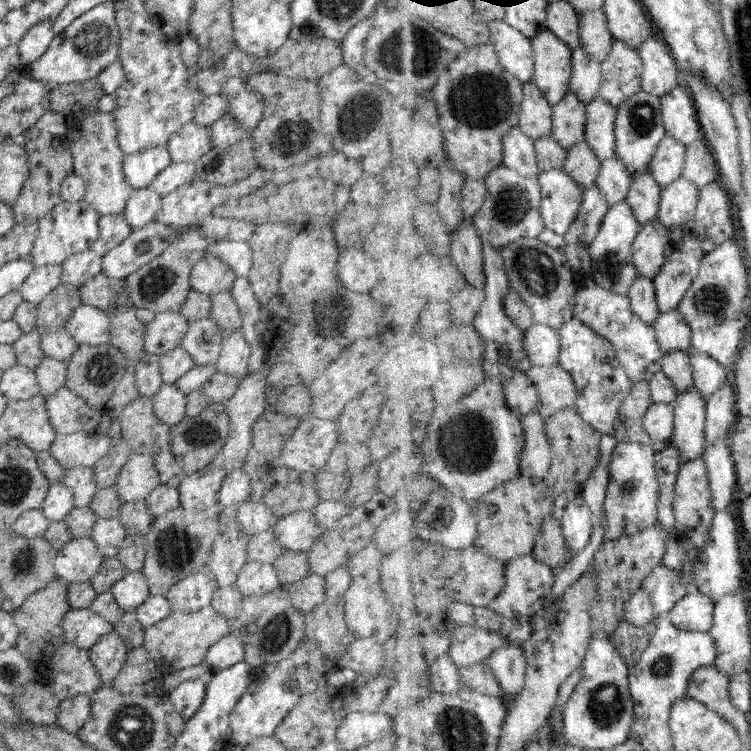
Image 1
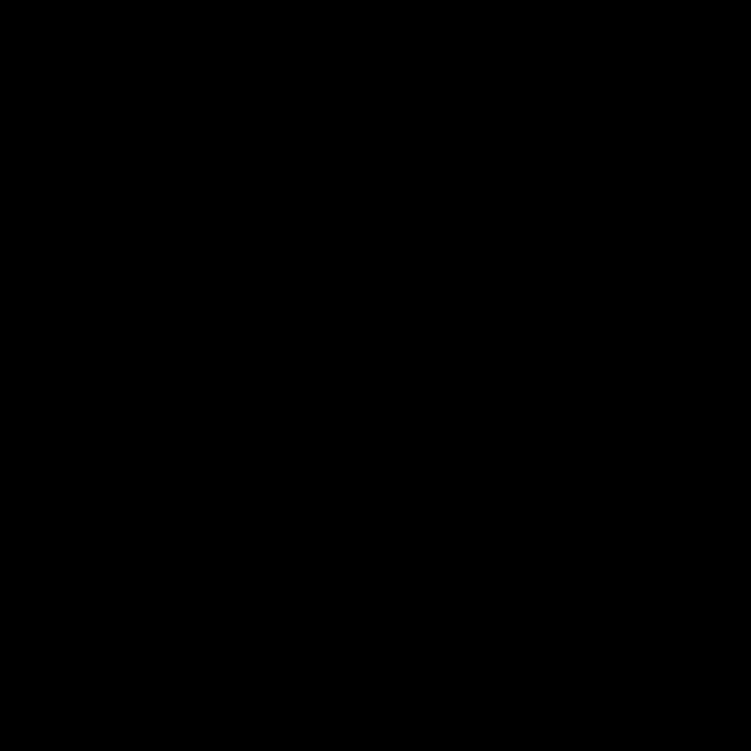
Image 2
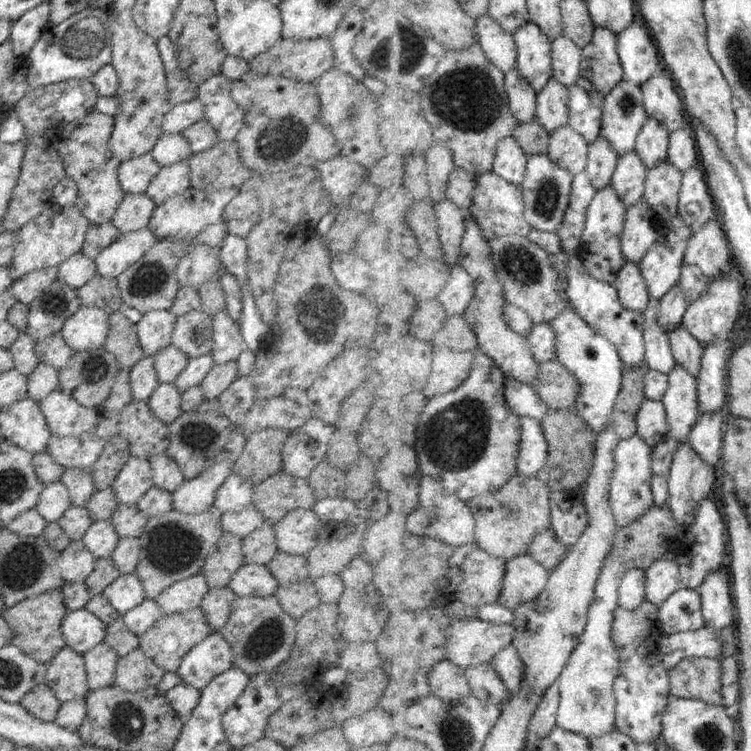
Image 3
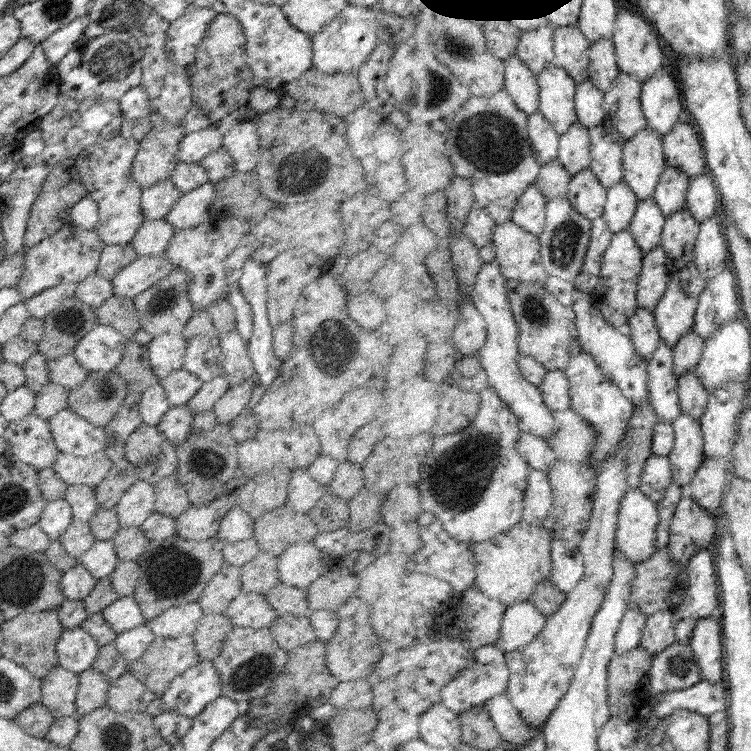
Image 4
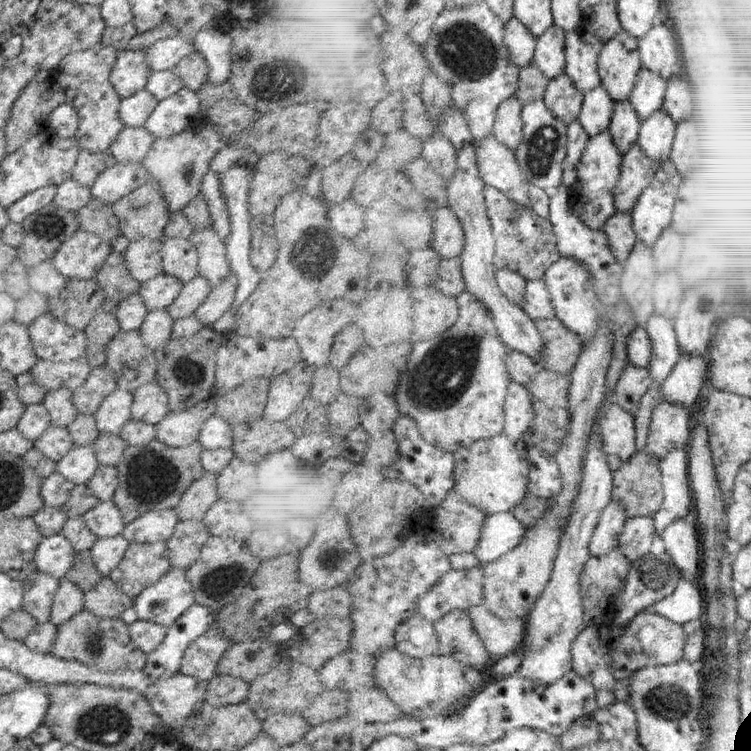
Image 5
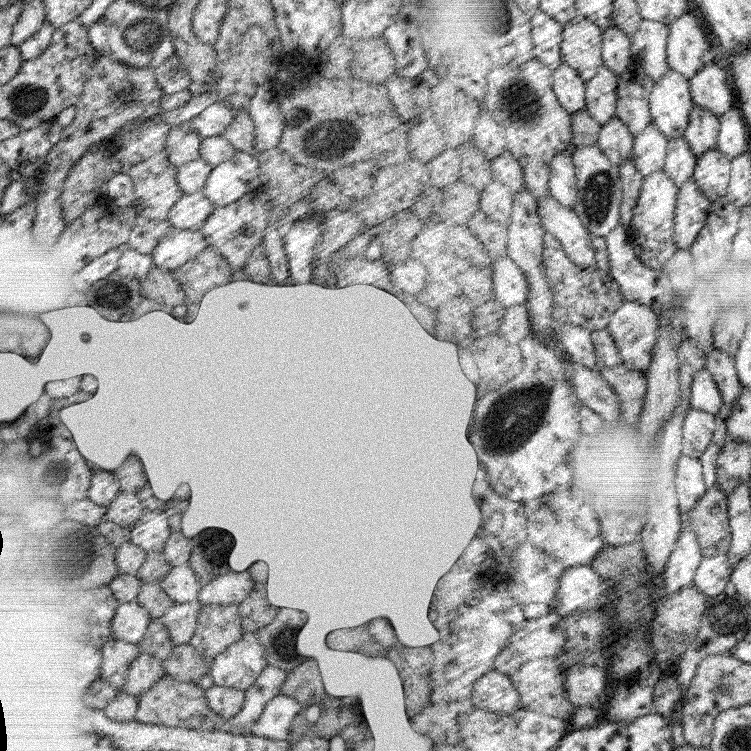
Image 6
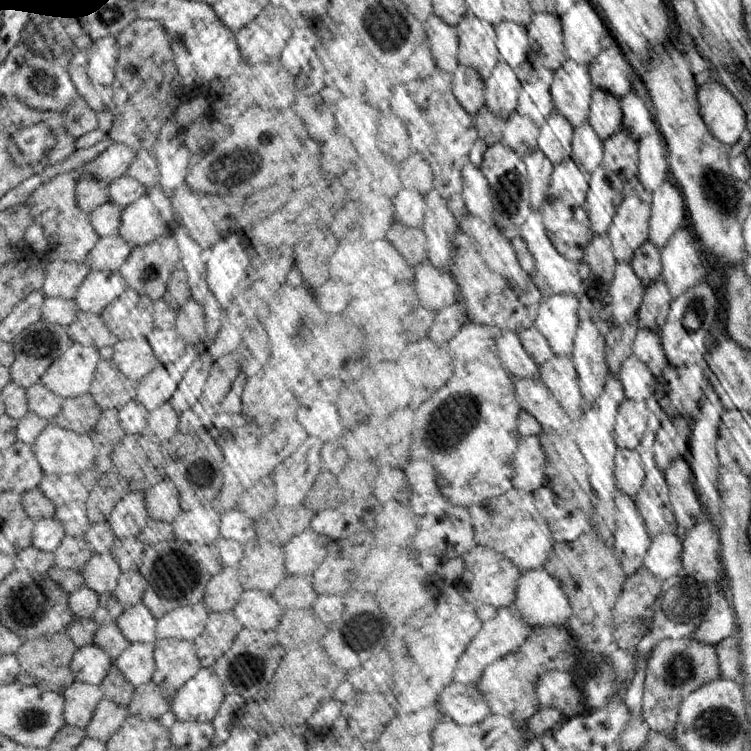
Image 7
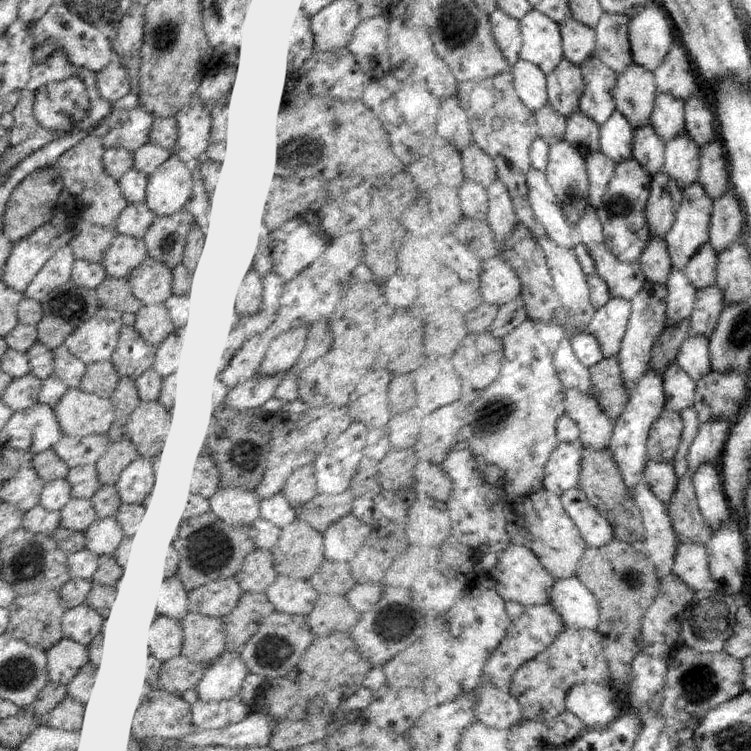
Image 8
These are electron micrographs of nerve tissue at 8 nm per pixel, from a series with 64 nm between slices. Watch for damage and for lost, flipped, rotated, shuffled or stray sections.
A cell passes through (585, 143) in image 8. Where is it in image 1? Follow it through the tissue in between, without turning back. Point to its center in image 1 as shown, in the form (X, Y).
(584, 164)

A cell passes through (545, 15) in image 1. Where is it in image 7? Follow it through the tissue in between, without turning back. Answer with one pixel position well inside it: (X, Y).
(451, 5)

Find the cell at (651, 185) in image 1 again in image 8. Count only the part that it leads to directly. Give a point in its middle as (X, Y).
(651, 147)

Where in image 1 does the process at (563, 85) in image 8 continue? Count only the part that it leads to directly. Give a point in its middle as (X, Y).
(571, 118)

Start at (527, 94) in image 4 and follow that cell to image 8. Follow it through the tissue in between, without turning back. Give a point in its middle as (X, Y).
(509, 32)

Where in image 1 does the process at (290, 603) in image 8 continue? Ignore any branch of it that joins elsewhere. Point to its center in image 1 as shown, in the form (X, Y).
(256, 579)

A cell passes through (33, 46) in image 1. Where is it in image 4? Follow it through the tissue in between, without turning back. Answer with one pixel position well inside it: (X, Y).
(56, 47)

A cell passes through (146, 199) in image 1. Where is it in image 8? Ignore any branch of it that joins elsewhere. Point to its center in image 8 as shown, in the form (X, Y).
(136, 221)

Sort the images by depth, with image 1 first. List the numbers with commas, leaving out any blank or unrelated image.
1, 3, 4, 5, 6, 7, 8

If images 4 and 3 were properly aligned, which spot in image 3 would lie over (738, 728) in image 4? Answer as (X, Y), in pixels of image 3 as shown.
(749, 669)

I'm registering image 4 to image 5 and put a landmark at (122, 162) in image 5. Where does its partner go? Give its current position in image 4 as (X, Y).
(143, 257)

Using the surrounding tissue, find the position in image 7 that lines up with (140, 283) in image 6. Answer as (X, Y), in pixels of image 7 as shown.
(65, 327)

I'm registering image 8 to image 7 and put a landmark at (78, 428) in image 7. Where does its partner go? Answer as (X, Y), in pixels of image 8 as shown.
(98, 391)

